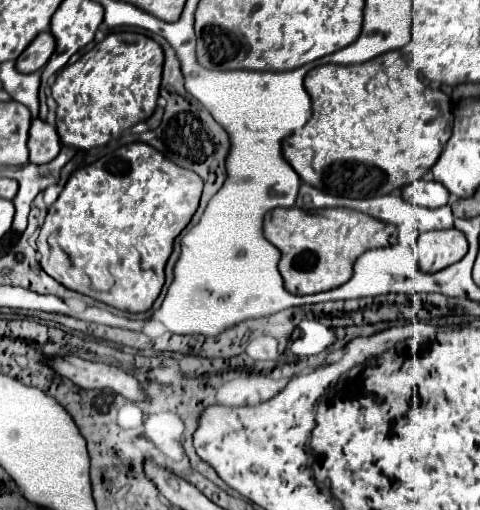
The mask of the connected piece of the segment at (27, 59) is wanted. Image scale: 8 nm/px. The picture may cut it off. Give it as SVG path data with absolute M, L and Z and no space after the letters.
M42 32L30 42L26 52L22 52L22 56L16 60L16 68L26 74L36 72L50 60L52 52L54 52L54 36L50 32Z

